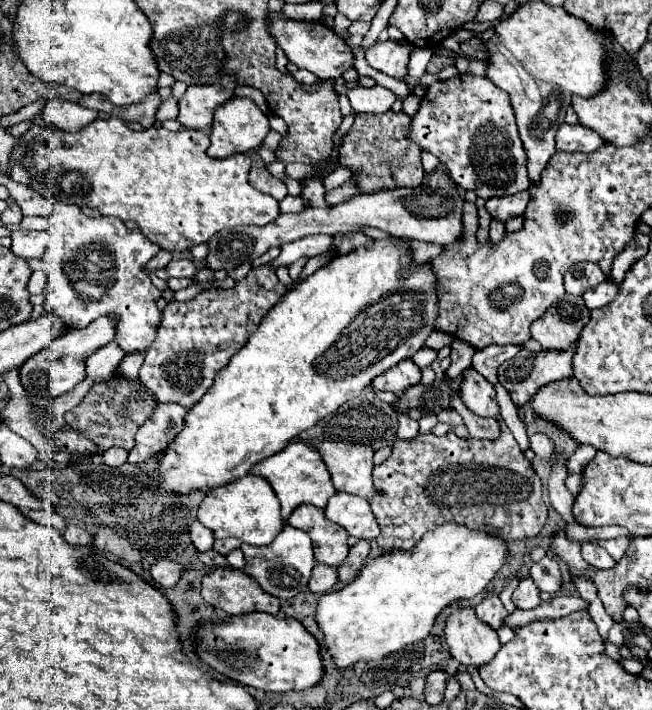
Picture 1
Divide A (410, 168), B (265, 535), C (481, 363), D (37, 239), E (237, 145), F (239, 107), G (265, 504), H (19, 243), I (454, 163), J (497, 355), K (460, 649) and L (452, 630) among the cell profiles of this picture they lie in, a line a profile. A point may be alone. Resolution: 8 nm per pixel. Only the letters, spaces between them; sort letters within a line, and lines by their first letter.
A
B G
C J
D H
E F
I
K L

